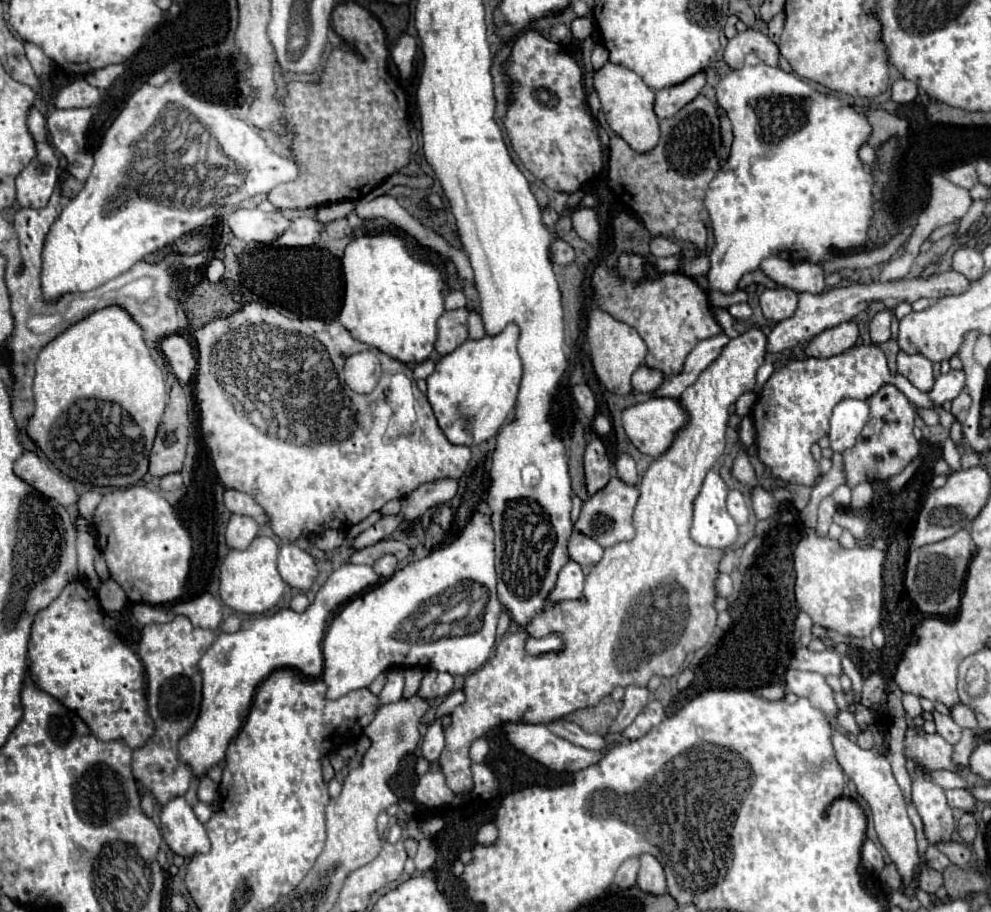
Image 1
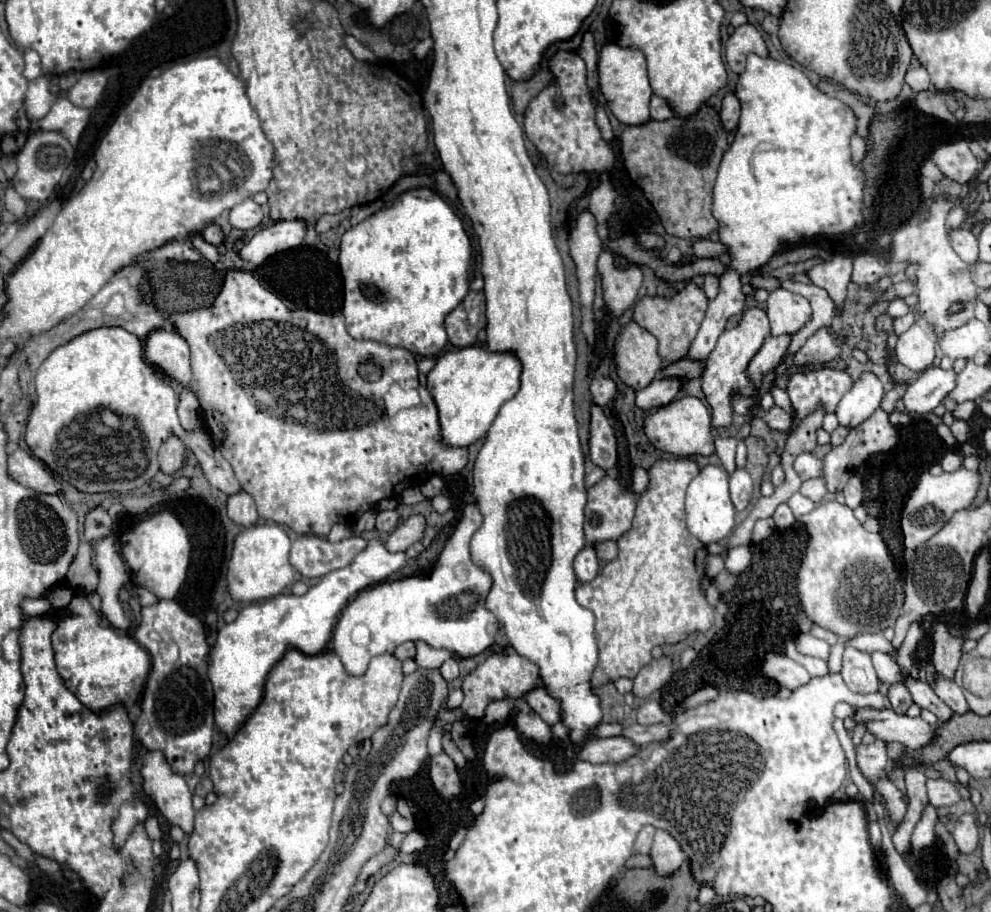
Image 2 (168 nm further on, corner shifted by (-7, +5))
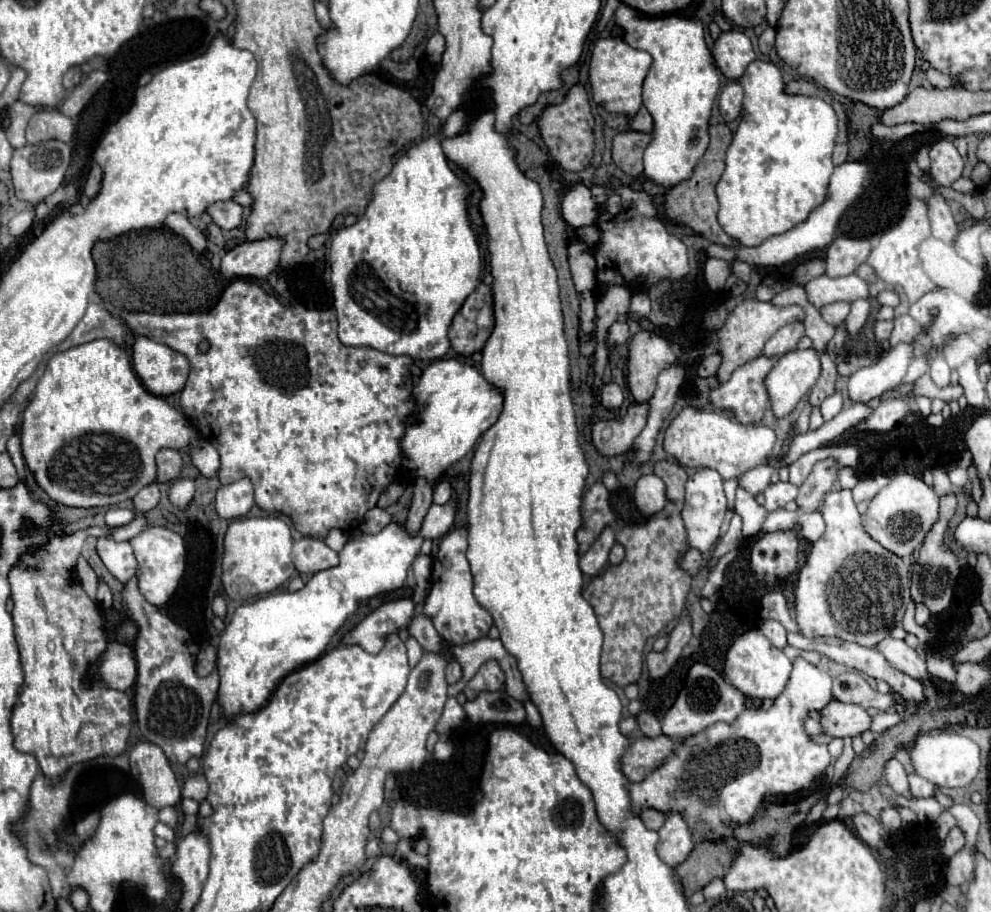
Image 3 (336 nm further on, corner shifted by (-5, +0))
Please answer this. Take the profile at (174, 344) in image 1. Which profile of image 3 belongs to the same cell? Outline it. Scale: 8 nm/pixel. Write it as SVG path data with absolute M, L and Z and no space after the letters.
M135 337L133 369L145 389L157 397L179 393L189 375L189 361L163 343L147 337Z

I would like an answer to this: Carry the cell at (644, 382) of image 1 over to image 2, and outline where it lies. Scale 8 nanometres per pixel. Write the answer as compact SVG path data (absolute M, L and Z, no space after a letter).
M677 360L677 362L669 362L667 366L663 366L663 370L661 370L661 376L663 378L671 378L671 376L675 376L675 378L689 378L689 380L693 380L693 378L699 378L701 376L701 362L693 362L693 360Z

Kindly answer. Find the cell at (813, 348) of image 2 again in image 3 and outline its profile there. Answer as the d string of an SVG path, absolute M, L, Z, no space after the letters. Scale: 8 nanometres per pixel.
M815 349L791 351L777 359L765 377L765 389L775 417L787 417L819 379L819 357Z

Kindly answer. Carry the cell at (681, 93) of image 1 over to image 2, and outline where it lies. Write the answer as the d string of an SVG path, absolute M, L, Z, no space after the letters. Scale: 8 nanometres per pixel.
M653 96L651 98L651 118L653 120L667 120L667 118L671 118L675 112L673 112L673 108L669 106L669 102L667 100L663 100L663 98L659 98L659 96Z

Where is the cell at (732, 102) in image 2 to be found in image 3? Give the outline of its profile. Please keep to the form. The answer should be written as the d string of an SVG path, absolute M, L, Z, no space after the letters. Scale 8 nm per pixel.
M729 83L719 95L719 113L729 123L733 121L743 105L743 87L739 83Z

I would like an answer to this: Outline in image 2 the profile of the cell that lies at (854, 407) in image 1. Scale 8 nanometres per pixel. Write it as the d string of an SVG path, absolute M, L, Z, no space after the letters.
M863 374L837 406L839 424L845 428L861 426L881 404L885 390L875 374Z

